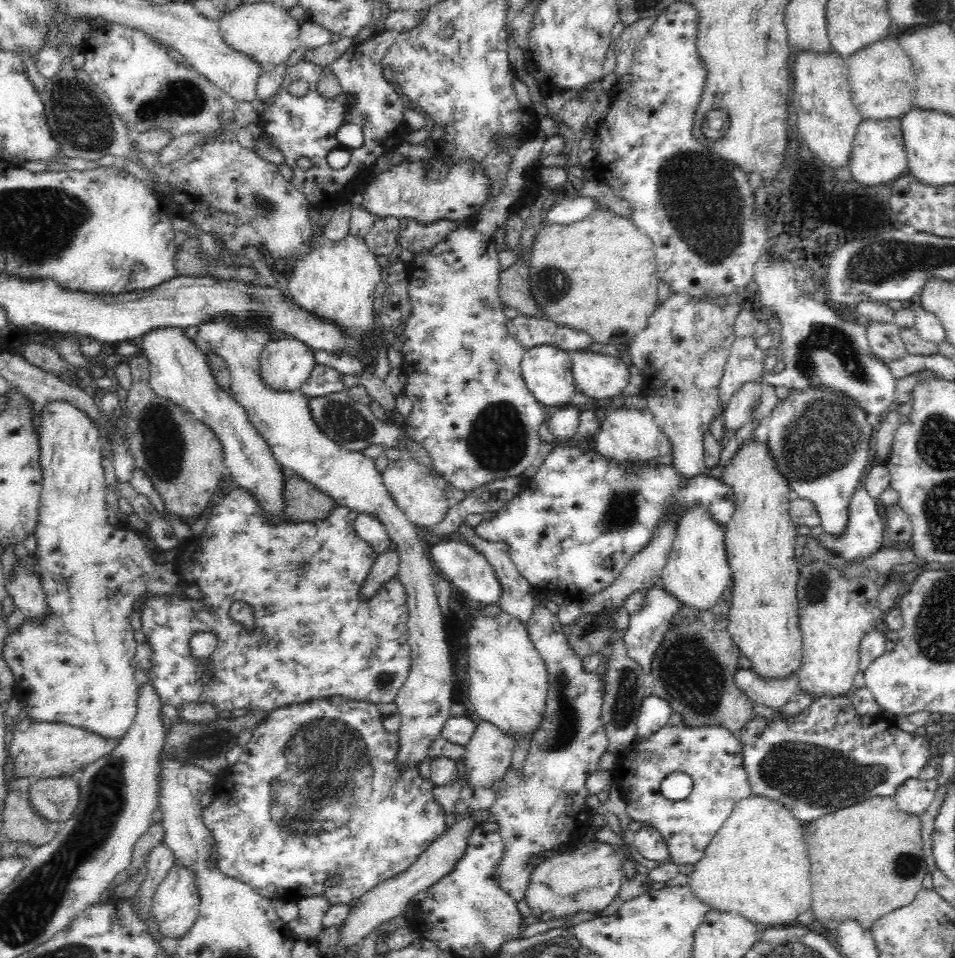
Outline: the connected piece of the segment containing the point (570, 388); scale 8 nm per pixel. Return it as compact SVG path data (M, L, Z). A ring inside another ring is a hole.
M541 345L528 349L522 358L521 370L526 387L544 407L564 407L564 404L571 404L570 398L577 390L574 373L572 373L572 358L568 351L553 345Z

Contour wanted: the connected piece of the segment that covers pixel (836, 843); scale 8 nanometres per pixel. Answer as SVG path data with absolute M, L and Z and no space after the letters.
M874 797L846 806L826 814L808 824L804 839L812 862L810 878L812 878L811 911L816 920L822 922L824 929L836 929L846 918L852 918L862 924L862 928L870 928L878 918L888 912L908 906L918 892L923 890L922 880L926 876L926 858L924 858L922 824L918 814L901 811L893 797Z

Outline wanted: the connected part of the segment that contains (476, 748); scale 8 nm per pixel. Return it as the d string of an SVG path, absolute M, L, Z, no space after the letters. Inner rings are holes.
M481 721L464 746L464 761L461 769L466 787L493 788L493 784L504 777L510 770L510 760L514 750L514 739L502 733L498 727L488 721Z

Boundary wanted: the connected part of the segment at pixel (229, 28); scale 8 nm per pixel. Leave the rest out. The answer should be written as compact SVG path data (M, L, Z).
M267 1L244 3L219 20L219 33L228 47L250 57L261 70L266 70L285 63L292 52L302 46L299 39L301 20L290 17L287 10Z

